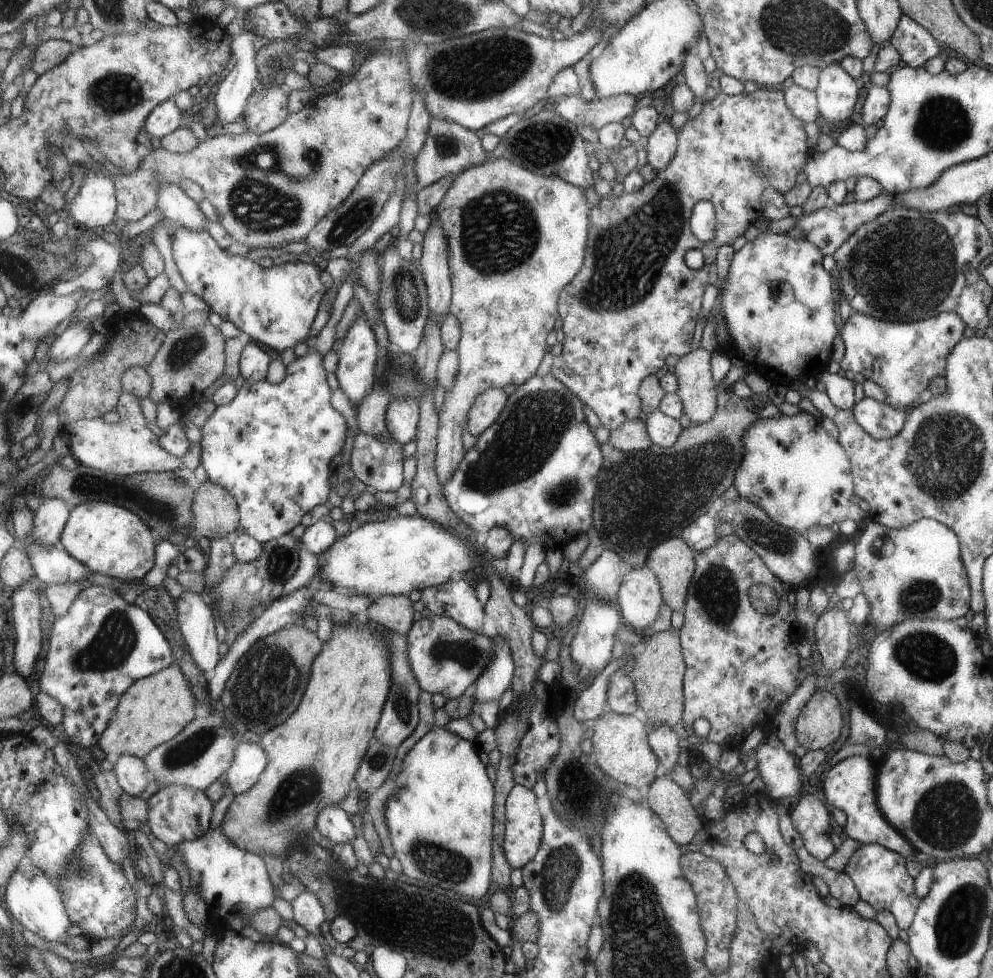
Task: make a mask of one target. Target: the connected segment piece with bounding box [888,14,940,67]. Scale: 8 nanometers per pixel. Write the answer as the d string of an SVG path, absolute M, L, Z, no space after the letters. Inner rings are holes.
M905 14L900 16L899 24L888 41L898 50L901 63L910 67L921 67L928 58L939 54L939 42Z

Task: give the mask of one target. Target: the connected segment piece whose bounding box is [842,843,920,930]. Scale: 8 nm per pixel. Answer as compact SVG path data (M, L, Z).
M875 843L859 845L842 868L852 880L860 900L864 900L876 911L889 911L899 929L907 930L911 920L915 920L920 899L913 894L914 880L905 872L905 858Z

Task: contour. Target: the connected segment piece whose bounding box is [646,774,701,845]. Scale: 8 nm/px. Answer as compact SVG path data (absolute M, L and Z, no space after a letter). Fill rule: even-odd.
M667 774L649 784L647 806L665 824L668 834L678 845L687 844L699 828L699 814L689 804L683 788L677 786Z

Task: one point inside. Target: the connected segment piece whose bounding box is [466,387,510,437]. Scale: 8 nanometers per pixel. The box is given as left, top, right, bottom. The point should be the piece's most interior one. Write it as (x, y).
(487, 408)

